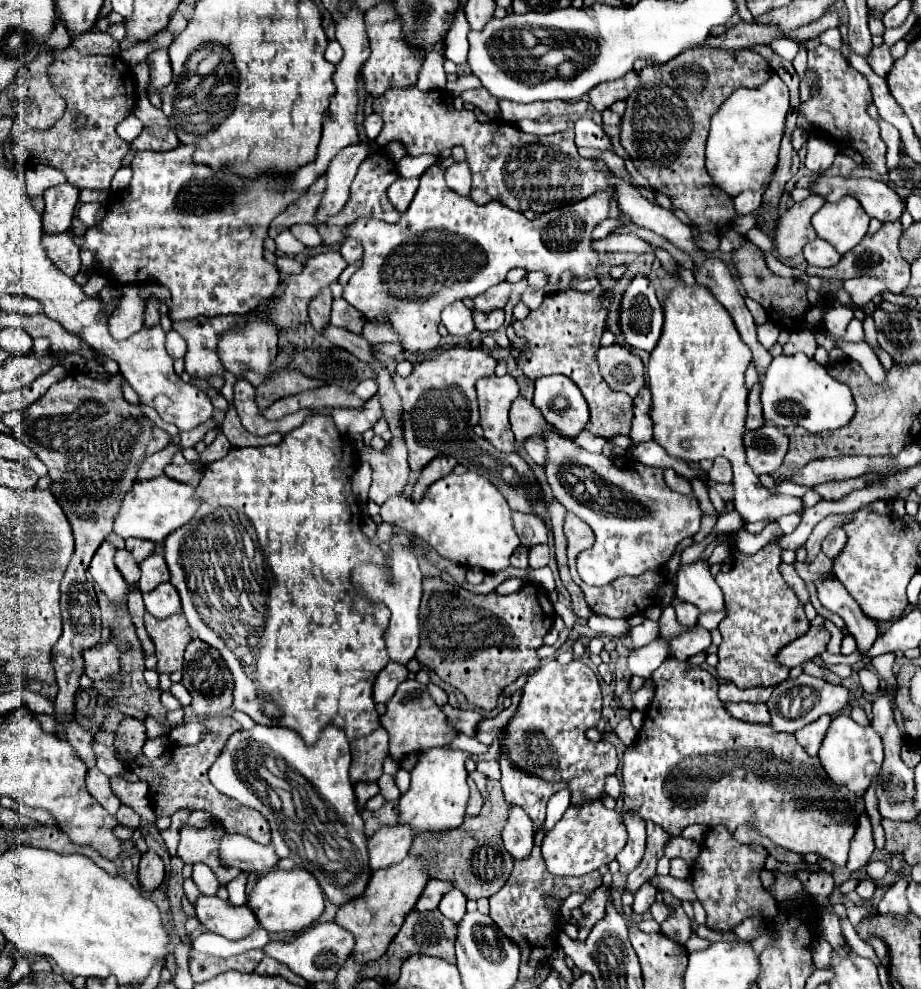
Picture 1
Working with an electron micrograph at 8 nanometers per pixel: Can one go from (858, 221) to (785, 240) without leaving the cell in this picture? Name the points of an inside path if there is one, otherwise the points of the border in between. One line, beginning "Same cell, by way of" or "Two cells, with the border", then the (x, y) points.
Two cells, with the border (817, 237), (811, 219), (827, 201)

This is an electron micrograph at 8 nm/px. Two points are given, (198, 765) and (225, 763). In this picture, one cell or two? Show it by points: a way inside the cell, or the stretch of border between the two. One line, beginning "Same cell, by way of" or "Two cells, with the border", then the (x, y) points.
Two cells, with the border (230, 736), (222, 753), (216, 758), (212, 767), (209, 767), (208, 772), (210, 782), (220, 791)

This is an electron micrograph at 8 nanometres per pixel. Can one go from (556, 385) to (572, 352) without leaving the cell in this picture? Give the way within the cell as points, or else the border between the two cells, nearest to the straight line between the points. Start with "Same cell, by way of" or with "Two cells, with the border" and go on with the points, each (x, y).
Two cells, with the border (535, 381), (546, 376), (568, 376), (578, 386), (579, 391), (582, 391), (589, 408)

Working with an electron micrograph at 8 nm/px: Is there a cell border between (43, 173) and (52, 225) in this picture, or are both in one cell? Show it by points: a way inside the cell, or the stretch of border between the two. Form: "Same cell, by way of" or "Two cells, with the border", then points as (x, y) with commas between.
Two cells, with the border (43, 198), (44, 192), (48, 188), (53, 188), (54, 186), (65, 184), (67, 181)

